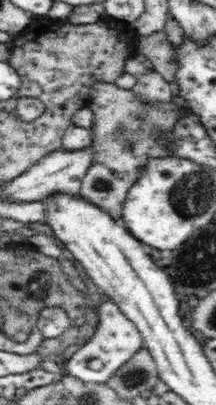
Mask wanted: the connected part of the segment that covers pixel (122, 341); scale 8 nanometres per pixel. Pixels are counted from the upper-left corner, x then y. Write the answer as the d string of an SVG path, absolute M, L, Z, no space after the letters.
M103 296L97 311L99 322L93 337L79 347L67 360L68 374L87 383L106 383L107 380L144 347L142 335L136 325L108 297Z

